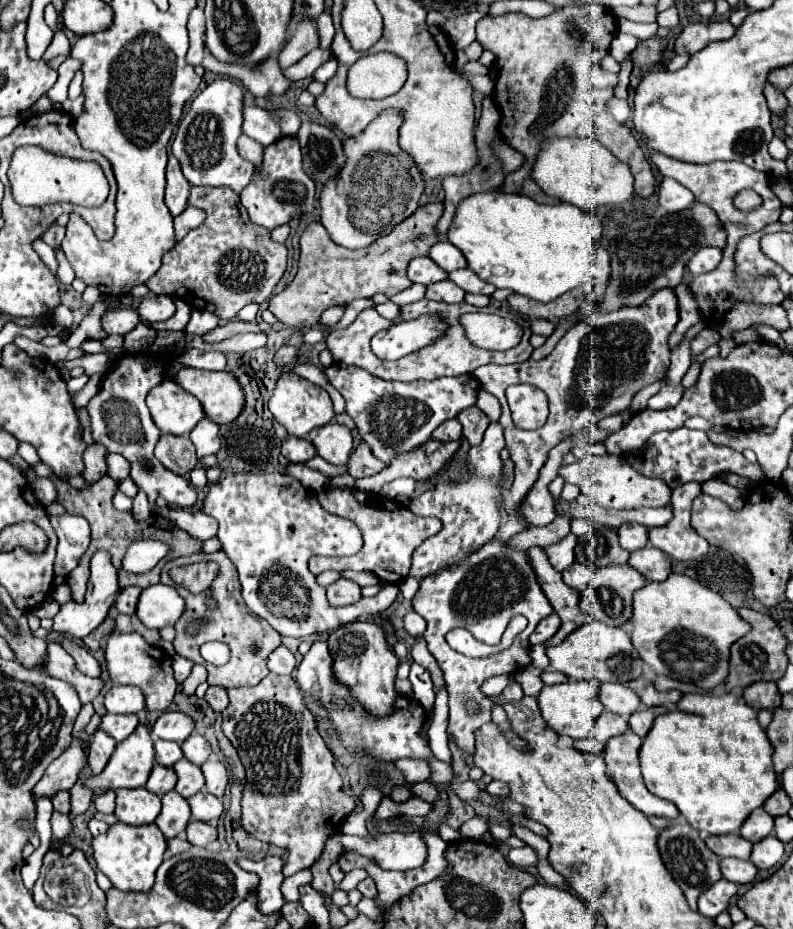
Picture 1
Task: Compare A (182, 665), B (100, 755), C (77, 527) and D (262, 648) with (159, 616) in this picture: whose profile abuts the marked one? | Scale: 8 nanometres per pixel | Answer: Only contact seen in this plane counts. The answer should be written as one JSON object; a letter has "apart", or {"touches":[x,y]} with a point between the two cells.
{"A":"apart","B":"apart","C":"apart","D":{"touches":[185,605]}}

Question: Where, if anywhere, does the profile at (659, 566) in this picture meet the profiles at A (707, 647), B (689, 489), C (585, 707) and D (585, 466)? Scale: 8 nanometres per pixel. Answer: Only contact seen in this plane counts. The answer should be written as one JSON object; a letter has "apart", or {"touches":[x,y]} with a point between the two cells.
{"A":{"touches":[660,581]},"B":{"touches":[661,551]},"C":"apart","D":"apart"}

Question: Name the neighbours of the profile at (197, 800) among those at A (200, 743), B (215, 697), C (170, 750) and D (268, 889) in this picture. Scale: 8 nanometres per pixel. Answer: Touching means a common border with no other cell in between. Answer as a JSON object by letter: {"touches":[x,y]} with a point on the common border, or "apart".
{"A":"apart","B":"apart","C":"apart","D":"apart"}

